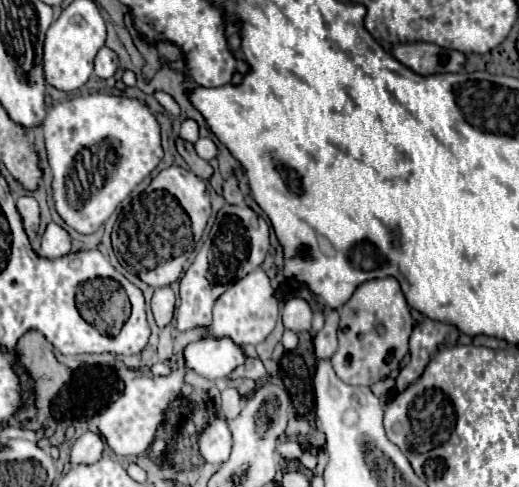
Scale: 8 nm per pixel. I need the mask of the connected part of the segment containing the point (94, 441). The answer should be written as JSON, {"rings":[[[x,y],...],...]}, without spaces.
{"rings":[[[84,431],[72,445],[70,461],[72,463],[92,463],[92,461],[98,461],[102,453],[104,453],[104,441],[100,433]]]}

